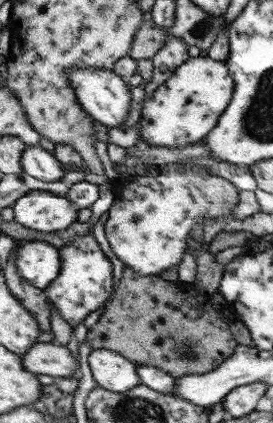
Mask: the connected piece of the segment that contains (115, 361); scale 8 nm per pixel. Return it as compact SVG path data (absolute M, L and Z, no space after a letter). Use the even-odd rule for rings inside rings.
M93 349L88 363L97 385L106 390L126 393L142 385L138 365L110 349Z

